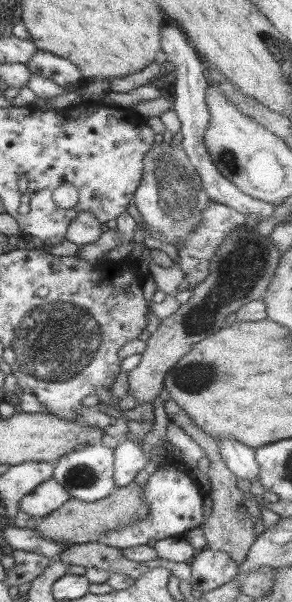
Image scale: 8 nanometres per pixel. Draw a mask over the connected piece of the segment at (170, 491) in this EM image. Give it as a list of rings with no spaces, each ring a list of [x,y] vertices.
[[[173,458],[160,465],[144,485],[143,500],[149,506],[149,515],[133,525],[121,525],[107,533],[104,541],[117,549],[128,549],[133,546],[147,545],[149,540],[163,538],[180,538],[188,530],[201,527],[207,517],[208,500],[201,486],[189,478],[186,470],[177,470]]]

